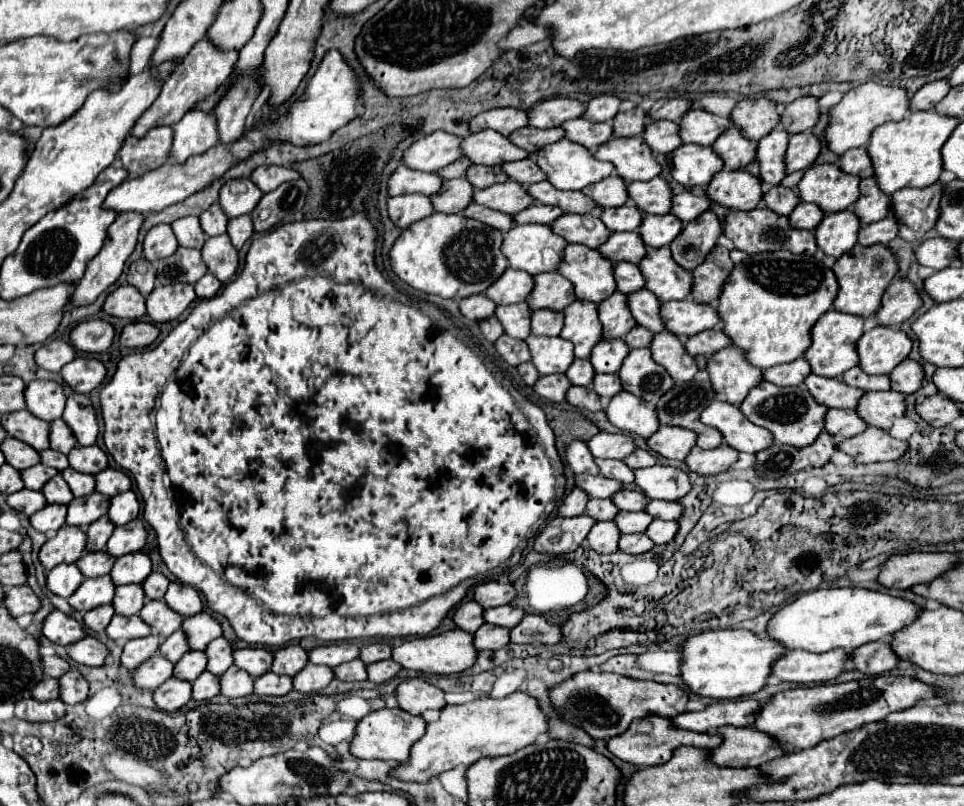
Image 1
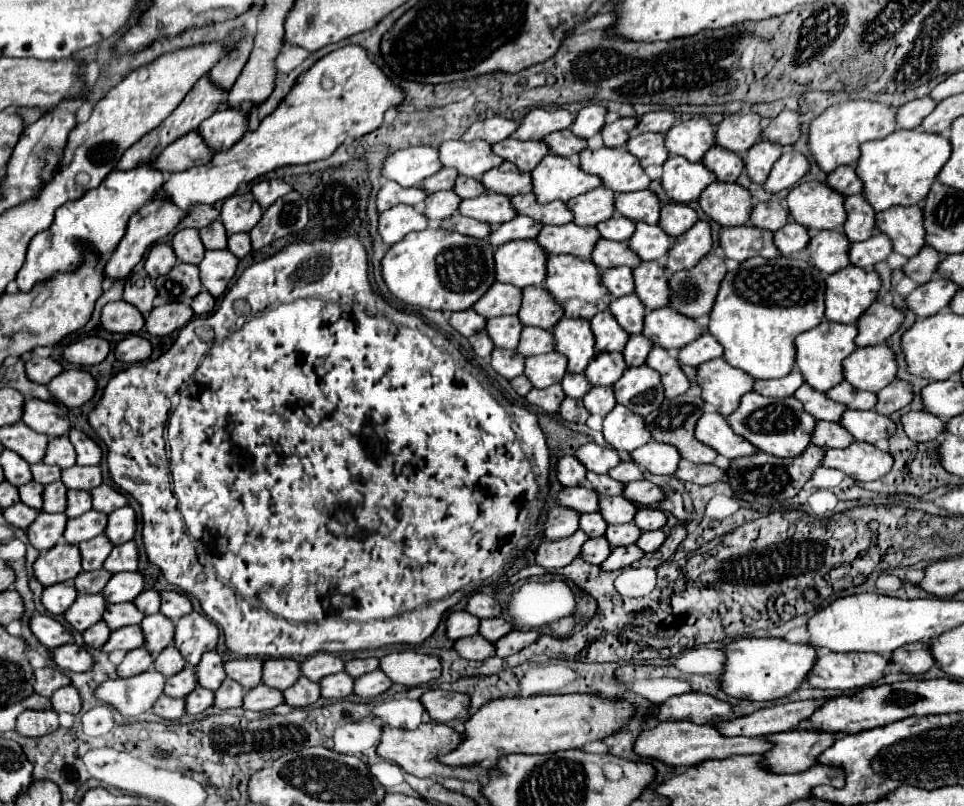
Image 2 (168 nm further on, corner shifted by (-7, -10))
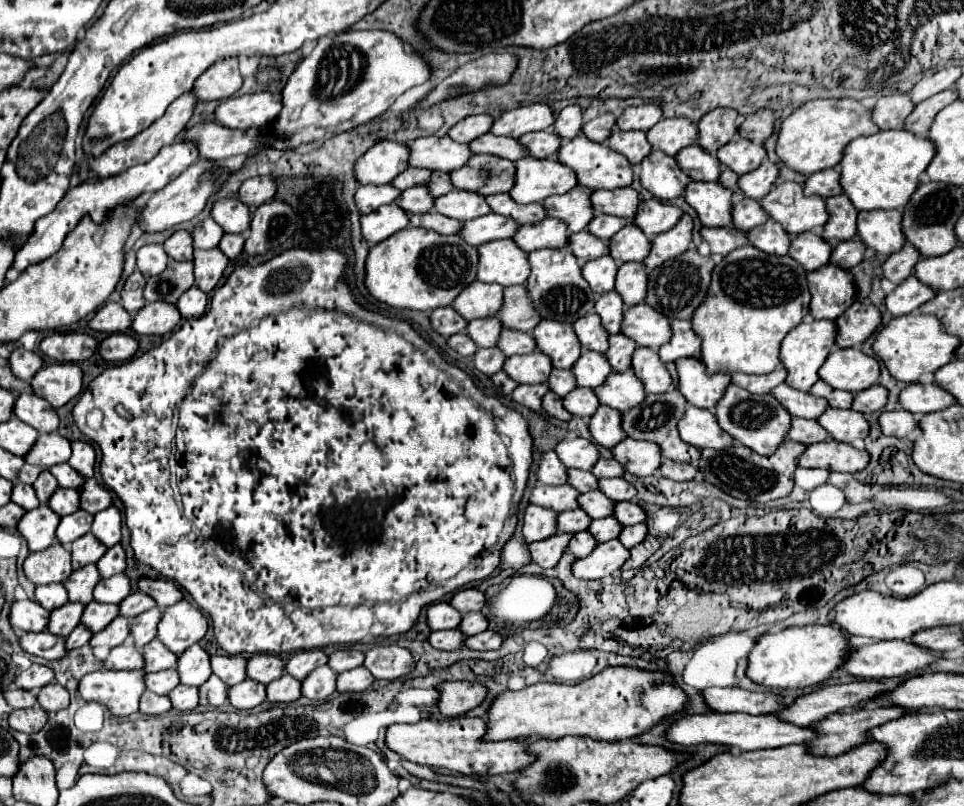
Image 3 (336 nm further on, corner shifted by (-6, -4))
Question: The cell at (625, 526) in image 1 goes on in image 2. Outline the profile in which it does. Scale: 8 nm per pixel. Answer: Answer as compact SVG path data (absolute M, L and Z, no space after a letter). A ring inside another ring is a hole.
M625 523L625 525L609 525L605 539L609 545L619 547L619 545L633 545L641 535L641 529L635 523Z

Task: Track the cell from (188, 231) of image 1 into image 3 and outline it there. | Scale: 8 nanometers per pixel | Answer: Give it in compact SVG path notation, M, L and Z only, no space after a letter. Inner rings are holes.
M176 231L164 243L166 255L174 261L192 261L192 235L188 231Z

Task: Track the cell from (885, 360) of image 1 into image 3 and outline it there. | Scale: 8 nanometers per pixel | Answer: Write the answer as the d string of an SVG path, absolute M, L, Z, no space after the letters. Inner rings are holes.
M834 349L818 375L834 389L858 393L876 383L880 365L874 357L864 355L860 349Z

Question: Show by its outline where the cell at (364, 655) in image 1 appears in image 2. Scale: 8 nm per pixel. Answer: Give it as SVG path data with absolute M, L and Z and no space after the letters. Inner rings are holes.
M353 659L353 661L345 663L345 671L351 677L361 677L361 675L371 673L375 669L379 669L379 659Z

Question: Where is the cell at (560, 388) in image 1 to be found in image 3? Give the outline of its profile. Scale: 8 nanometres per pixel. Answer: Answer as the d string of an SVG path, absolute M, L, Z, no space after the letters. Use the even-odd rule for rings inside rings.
M540 383L540 385L518 385L514 391L512 391L512 401L528 407L530 411L538 413L540 411L540 401L542 397L548 393L548 387L546 383Z

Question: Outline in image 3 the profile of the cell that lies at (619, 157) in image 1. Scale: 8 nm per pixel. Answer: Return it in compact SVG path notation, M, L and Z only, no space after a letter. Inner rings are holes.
M578 135L570 141L564 141L560 145L560 149L556 151L556 161L560 161L562 165L568 165L570 169L574 169L578 185L582 187L590 187L592 191L596 189L620 189L620 187L628 187L632 183L632 165L618 153L610 151L606 145L602 143L594 143L590 139L586 139L584 135Z

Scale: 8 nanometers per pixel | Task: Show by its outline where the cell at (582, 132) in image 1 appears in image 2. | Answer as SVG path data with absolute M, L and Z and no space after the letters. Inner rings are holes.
M569 129L551 133L551 135L547 135L543 141L547 141L549 149L551 149L555 155L561 155L561 157L577 155L577 153L581 153L581 151L587 147L587 141L581 139L581 137L575 137L573 133L569 133Z

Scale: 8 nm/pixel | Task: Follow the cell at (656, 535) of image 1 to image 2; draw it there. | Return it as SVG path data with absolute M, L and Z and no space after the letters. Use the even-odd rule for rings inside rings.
M661 529L661 531L645 531L645 533L639 537L637 547L643 549L645 553L655 553L655 551L663 545L665 539L667 539L667 533L665 533L663 529Z

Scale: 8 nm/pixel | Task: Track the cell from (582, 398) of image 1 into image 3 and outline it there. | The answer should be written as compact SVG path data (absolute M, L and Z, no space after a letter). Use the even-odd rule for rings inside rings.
M548 391L548 393L544 395L544 399L542 399L542 409L546 411L546 415L556 417L556 419L560 419L560 421L570 421L570 419L572 419L572 415L570 415L568 411L564 411L562 399L560 399L558 395L552 395L552 391Z

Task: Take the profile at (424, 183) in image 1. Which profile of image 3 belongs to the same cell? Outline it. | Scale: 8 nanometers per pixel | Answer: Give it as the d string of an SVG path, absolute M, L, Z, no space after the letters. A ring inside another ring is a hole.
M390 183L388 185L362 185L362 187L358 187L354 199L356 199L358 211L364 215L364 213L378 209L380 205L394 203L398 195L400 195L400 191Z

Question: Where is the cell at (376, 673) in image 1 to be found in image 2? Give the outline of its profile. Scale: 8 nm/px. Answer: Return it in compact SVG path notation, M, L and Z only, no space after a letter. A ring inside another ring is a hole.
M377 669L375 673L367 673L355 679L355 693L365 699L375 699L381 693L385 693L391 685L391 679L381 669Z

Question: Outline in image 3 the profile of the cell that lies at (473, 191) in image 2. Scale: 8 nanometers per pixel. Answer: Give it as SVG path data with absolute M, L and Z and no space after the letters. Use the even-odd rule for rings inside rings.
M432 171L430 183L428 183L426 187L430 189L430 195L432 195L432 197L446 195L448 191L454 191L454 187L452 187L452 183L450 183L450 177L448 177L448 173L444 173L444 171Z

